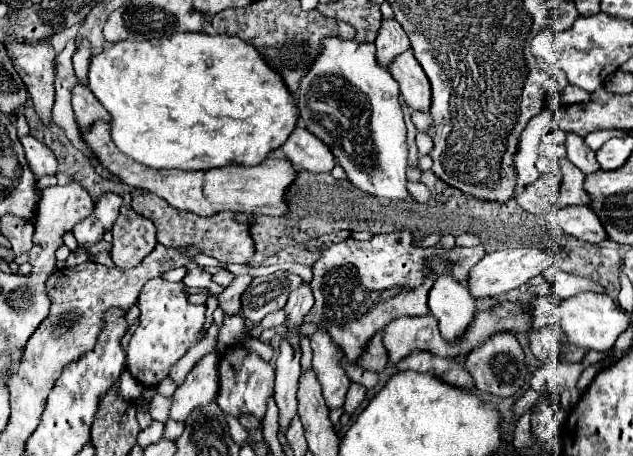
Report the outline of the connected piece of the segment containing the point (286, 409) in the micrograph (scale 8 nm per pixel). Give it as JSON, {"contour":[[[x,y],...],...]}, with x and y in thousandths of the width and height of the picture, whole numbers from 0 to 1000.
{"contour":[[[445,746],[442,776],[436,789],[436,846],[433,846],[433,877],[439,886],[439,947],[449,952],[471,908],[471,829],[474,829],[474,768],[461,763],[455,746]]]}

